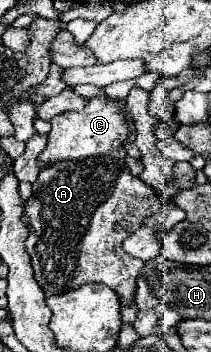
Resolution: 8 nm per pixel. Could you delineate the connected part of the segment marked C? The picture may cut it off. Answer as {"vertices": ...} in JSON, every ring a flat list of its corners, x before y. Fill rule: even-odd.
{"vertices":[[98,97,90,99,82,111,70,111,56,115,52,121,52,131,48,133,48,145,40,155,40,167,46,169,58,161,80,161,86,157,108,155,110,151,122,147,124,139,128,137,128,123,120,115,120,111]]}

